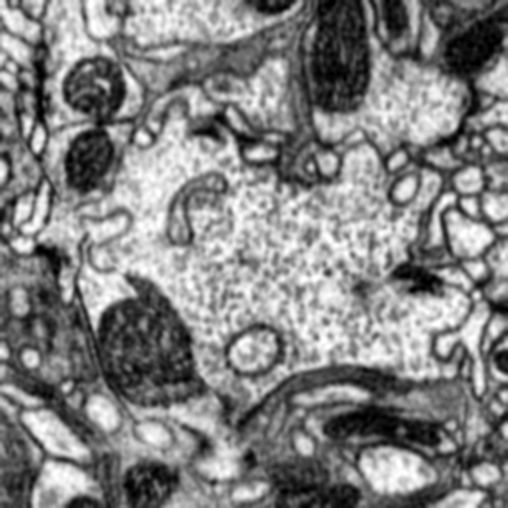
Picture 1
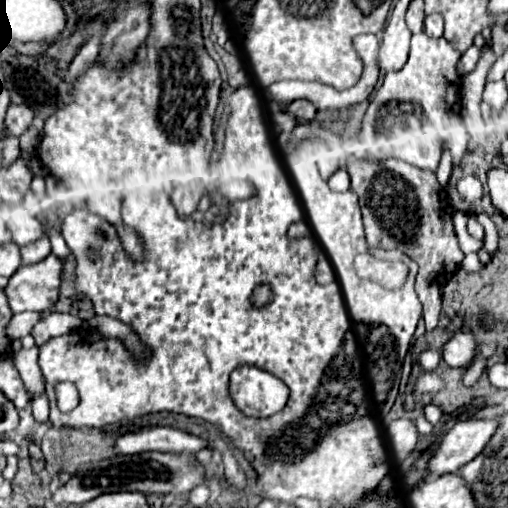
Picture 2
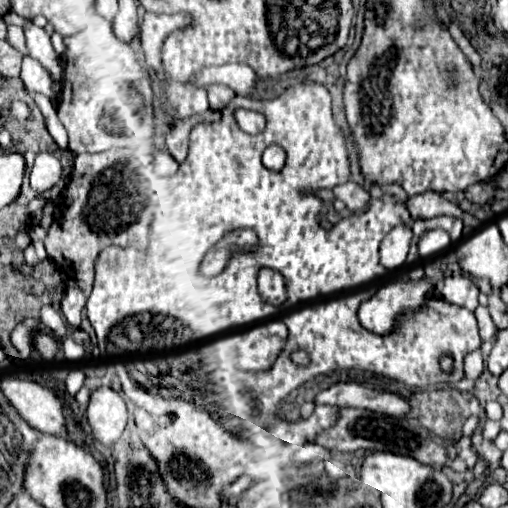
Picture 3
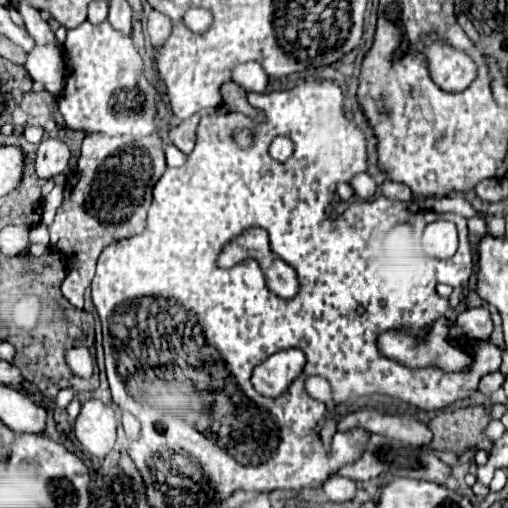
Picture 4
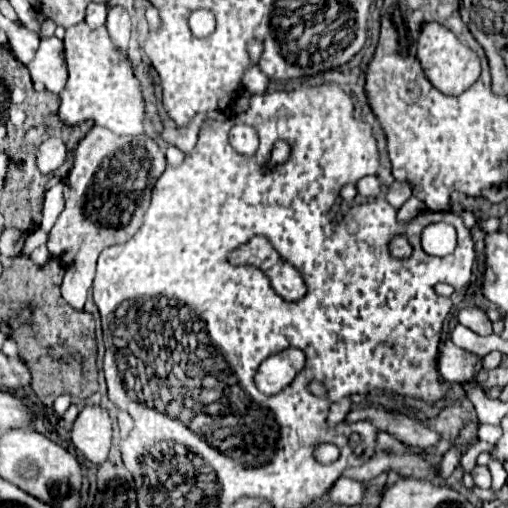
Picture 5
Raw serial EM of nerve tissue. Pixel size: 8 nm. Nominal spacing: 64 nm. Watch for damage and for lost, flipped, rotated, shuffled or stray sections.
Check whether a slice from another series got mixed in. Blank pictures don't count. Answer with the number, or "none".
none

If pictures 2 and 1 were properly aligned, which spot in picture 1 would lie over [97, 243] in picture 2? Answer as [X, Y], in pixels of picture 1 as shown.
[408, 197]

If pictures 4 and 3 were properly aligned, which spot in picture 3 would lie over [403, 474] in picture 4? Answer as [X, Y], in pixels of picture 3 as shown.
[386, 448]

